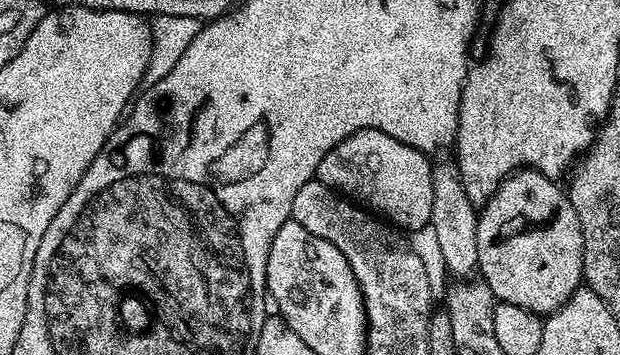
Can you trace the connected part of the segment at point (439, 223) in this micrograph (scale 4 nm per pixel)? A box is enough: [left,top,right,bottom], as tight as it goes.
[429,163,479,278]

